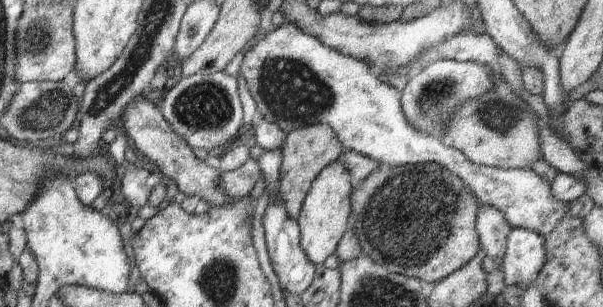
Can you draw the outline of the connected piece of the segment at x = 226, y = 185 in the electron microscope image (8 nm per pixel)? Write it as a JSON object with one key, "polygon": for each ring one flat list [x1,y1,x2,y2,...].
{"polygon":[[249,158,249,161,235,171,222,171,220,184,223,191,233,200,249,197,257,179,260,177,260,165,258,160]]}

